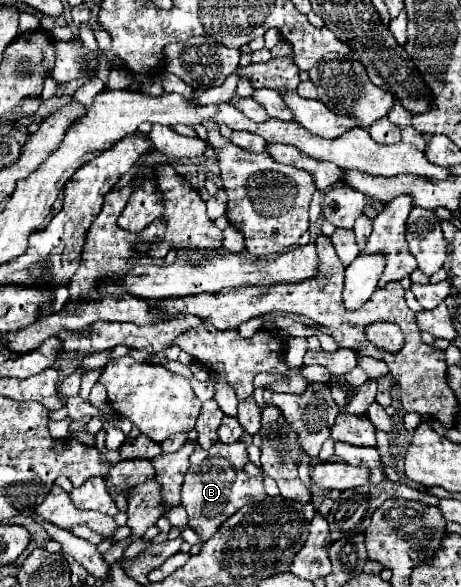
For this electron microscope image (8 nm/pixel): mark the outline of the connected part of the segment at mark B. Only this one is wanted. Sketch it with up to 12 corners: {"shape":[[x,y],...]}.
{"shape":[[243,442],[197,448],[181,486],[189,526],[205,542],[263,500]]}

